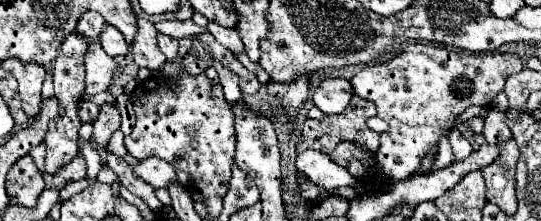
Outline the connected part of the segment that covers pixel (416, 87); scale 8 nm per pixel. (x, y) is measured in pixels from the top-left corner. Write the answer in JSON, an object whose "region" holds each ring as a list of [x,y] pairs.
{"region":[[[410,44],[390,62],[362,68],[350,82],[360,98],[376,104],[378,118],[388,122],[390,130],[380,134],[376,166],[388,182],[412,176],[424,154],[438,148],[440,136],[454,128],[456,118],[468,106],[488,108],[498,92],[502,92],[508,76],[522,70],[516,54],[472,54],[456,48],[432,44]]]}

